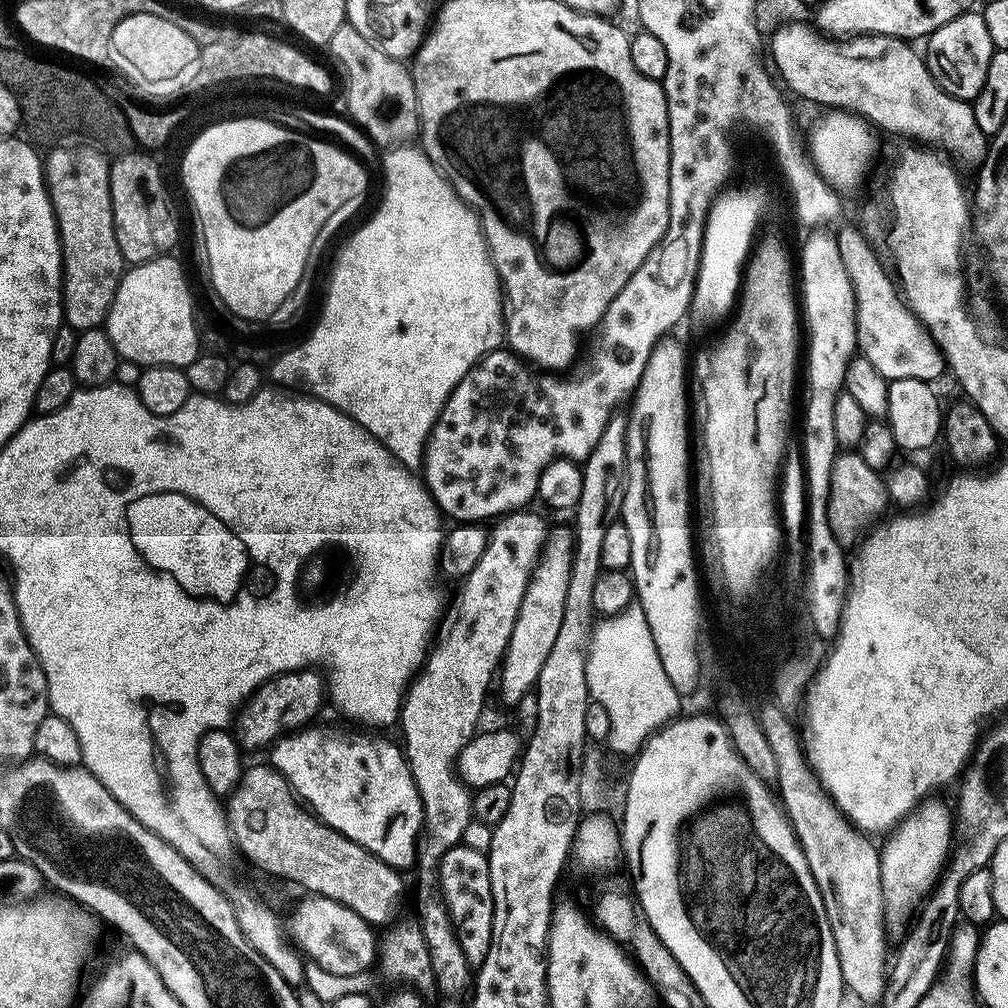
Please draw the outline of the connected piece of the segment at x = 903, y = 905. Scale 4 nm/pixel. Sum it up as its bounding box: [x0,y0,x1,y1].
[880,800,954,933]

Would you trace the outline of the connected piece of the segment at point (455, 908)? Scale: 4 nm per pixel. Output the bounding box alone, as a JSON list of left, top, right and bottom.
[438,846,494,970]

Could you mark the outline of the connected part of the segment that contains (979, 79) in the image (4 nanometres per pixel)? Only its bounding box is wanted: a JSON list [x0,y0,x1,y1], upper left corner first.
[926,10,994,100]

